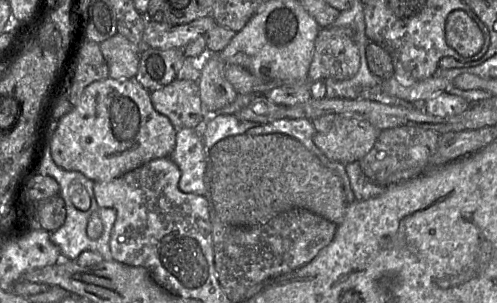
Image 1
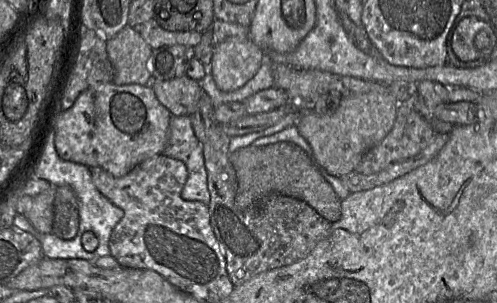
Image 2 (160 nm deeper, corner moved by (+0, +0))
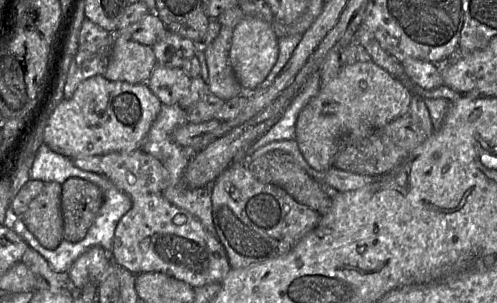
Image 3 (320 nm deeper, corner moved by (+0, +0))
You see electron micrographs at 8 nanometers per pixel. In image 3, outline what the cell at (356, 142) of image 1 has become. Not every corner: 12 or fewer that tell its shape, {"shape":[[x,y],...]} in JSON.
{"shape":[[371,60],[320,89],[297,117],[305,161],[325,172],[343,136],[401,117],[413,93]]}

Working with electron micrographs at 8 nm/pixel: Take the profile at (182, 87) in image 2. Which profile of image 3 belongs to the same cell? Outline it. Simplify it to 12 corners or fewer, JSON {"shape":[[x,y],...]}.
{"shape":[[157,65],[146,84],[175,105],[191,81],[182,68]]}

